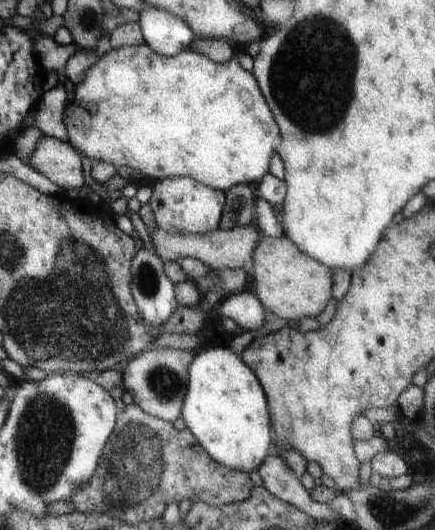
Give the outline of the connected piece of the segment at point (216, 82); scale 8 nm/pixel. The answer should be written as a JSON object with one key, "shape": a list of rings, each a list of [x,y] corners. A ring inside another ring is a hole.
{"shape":[[[143,42],[138,46],[125,46],[114,50],[104,48],[97,61],[86,71],[84,79],[79,85],[74,86],[72,94],[67,97],[63,110],[63,123],[67,127],[70,145],[83,156],[84,160],[105,162],[114,168],[119,166],[130,167],[148,179],[162,180],[185,176],[194,179],[207,187],[224,192],[231,186],[245,184],[254,187],[268,172],[272,154],[281,143],[279,128],[276,126],[270,109],[264,102],[262,93],[254,77],[244,71],[237,61],[237,55],[226,62],[214,62],[196,51],[185,50],[174,56],[160,56],[150,50]]]}

